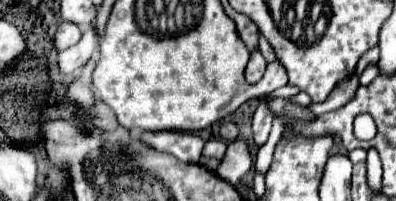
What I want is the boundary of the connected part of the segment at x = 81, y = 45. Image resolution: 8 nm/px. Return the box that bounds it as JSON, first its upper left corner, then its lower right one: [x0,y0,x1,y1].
[58,24,100,74]

